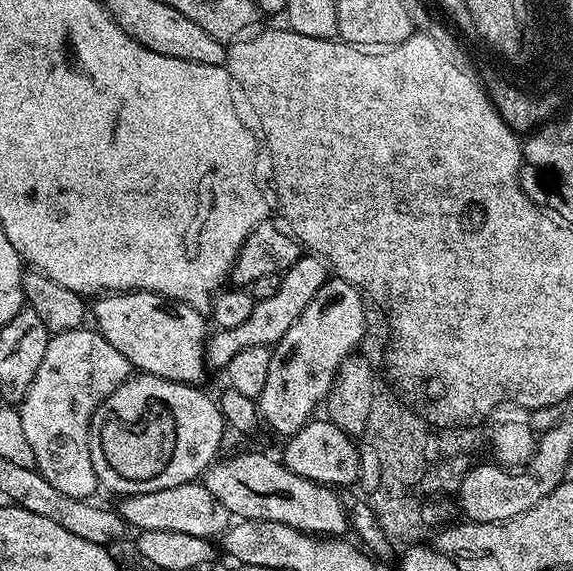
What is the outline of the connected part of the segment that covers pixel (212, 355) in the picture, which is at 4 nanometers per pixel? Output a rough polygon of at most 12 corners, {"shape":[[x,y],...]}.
{"shape":[[314,253],[282,272],[277,297],[258,300],[245,325],[216,330],[208,368],[241,349],[272,348],[329,278]]}

